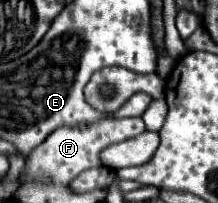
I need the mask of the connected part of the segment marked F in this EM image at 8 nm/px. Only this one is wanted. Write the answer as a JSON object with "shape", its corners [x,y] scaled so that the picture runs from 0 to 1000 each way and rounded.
{"shape":[[[459,581],[385,631],[275,621],[202,690],[202,709],[183,709],[147,749],[147,768],[128,768],[110,897],[174,877],[174,887],[220,887],[266,906],[321,906],[330,877],[349,877],[367,847],[459,818],[459,749],[486,719],[615,680],[651,650],[661,650],[651,581]]]}

